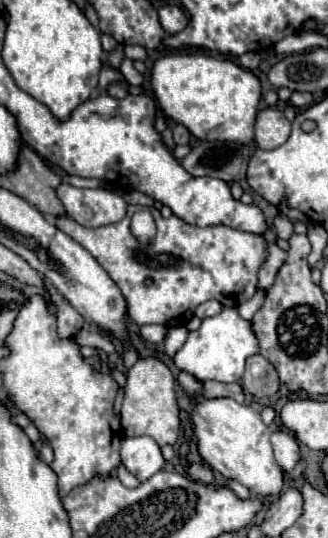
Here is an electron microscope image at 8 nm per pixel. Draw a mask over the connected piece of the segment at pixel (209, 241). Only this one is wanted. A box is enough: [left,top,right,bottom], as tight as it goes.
[55,206,269,328]

